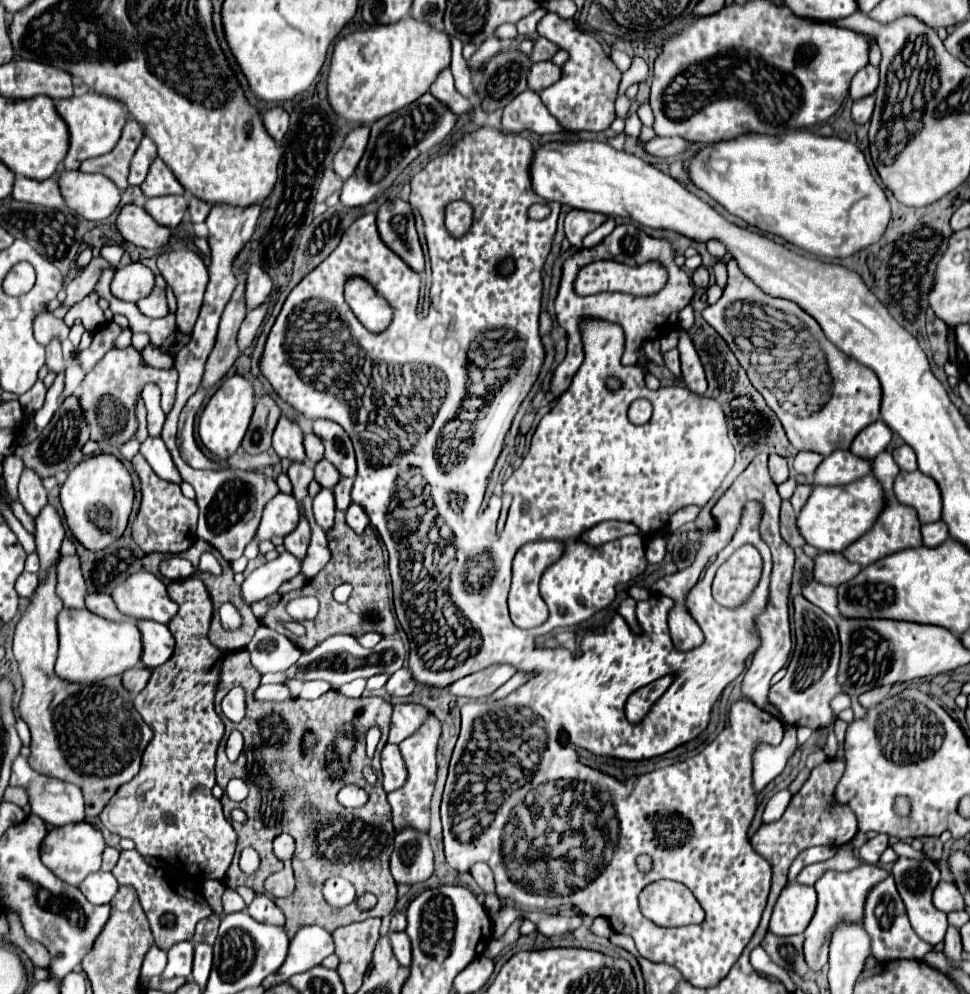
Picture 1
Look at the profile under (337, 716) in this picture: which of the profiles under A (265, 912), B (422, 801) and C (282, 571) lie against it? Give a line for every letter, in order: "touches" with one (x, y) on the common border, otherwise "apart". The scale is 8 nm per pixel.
A: touches (282, 912)
B: touches (391, 812)
C: touches (242, 599)

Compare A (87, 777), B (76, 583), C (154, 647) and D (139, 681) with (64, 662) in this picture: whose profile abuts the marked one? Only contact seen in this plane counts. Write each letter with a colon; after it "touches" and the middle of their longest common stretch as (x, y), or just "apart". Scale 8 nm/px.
A: touches (57, 656)
B: touches (74, 607)
C: touches (140, 643)
D: touches (130, 668)

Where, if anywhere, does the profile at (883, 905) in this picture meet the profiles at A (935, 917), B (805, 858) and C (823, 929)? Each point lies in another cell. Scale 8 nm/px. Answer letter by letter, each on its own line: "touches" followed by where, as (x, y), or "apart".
A: touches (907, 914)
B: apart
C: touches (868, 895)

